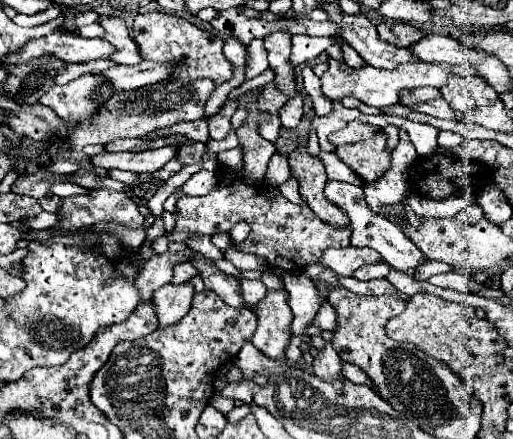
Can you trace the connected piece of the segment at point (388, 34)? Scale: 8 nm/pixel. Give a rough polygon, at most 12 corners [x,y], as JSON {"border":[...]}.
{"border":[[380,22],[384,42],[408,48],[424,36],[406,22]]}

